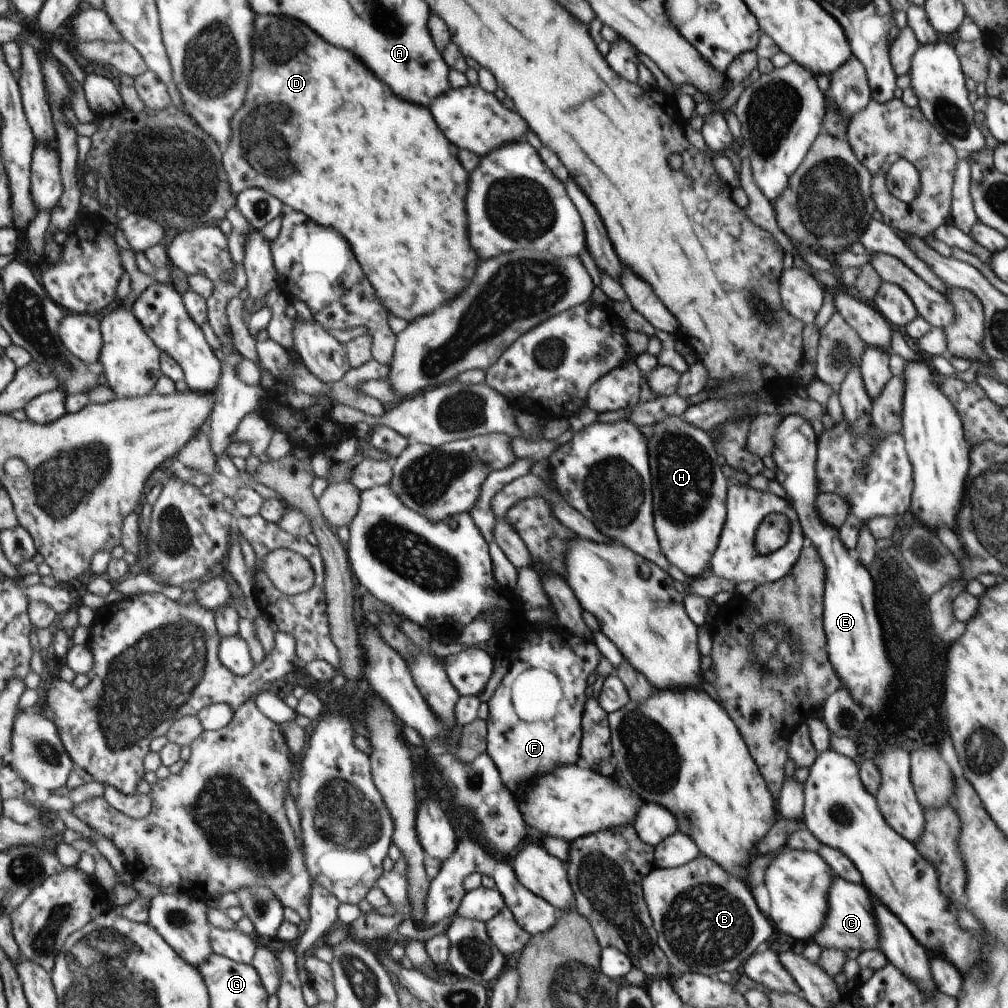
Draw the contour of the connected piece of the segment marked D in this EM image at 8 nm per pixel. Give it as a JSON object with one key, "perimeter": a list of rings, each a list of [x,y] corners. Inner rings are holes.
{"perimeter":[[[280,15],[256,16],[256,36],[254,36],[254,72],[252,72],[252,86],[248,90],[248,98],[244,108],[234,116],[232,124],[232,144],[224,149],[224,168],[228,172],[230,188],[234,195],[238,195],[250,188],[264,188],[270,194],[278,196],[288,209],[296,209],[313,217],[318,224],[330,228],[338,228],[350,244],[354,244],[358,262],[361,264],[364,276],[376,290],[377,297],[390,314],[394,314],[400,320],[414,322],[420,316],[426,316],[426,312],[432,314],[434,308],[438,308],[442,302],[454,298],[458,292],[462,292],[470,278],[474,276],[478,256],[468,244],[466,234],[466,212],[464,212],[464,196],[468,192],[468,172],[460,166],[456,152],[458,148],[438,130],[437,122],[434,122],[428,108],[416,106],[412,102],[406,102],[398,98],[386,82],[376,78],[354,52],[334,46],[326,42],[318,32],[314,32],[308,24],[304,24],[298,18]]]}

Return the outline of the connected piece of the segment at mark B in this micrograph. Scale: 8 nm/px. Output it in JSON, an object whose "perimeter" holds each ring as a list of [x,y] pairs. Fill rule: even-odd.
{"perimeter":[[[701,854],[679,867],[667,869],[655,867],[642,879],[642,888],[660,948],[666,952],[666,958],[670,960],[670,964],[680,968],[678,972],[680,974],[684,973],[686,968],[696,968],[691,973],[710,977],[716,977],[722,971],[736,974],[736,970],[749,960],[754,950],[762,942],[766,942],[772,934],[770,922],[758,910],[746,884],[740,878],[728,874],[726,870],[722,872],[722,866],[718,866],[714,860]]]}

